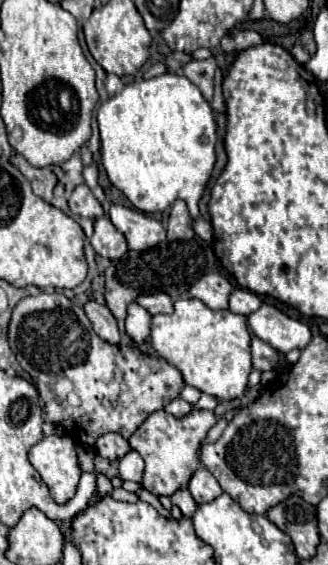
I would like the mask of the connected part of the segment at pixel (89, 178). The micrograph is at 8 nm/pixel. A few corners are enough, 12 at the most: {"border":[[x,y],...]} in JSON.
{"border":[[84,167],[84,183],[100,203],[106,203],[104,191],[98,185],[96,167]]}

